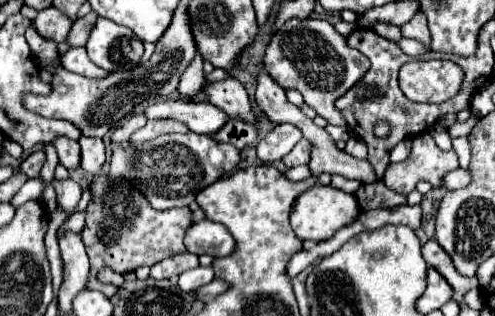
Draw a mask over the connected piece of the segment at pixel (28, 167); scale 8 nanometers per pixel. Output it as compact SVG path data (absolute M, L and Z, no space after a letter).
M36 150L26 160L22 160L22 164L18 166L18 172L24 172L28 178L36 178L40 174L40 168L42 168L44 160L46 160L44 152L42 150Z

